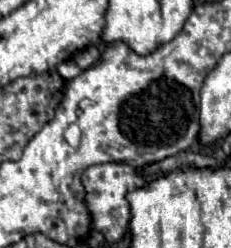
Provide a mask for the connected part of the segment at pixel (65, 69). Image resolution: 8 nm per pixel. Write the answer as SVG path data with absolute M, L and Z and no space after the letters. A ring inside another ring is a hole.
M65 61L54 68L63 79L70 80L81 74L82 69L79 68L73 61Z

